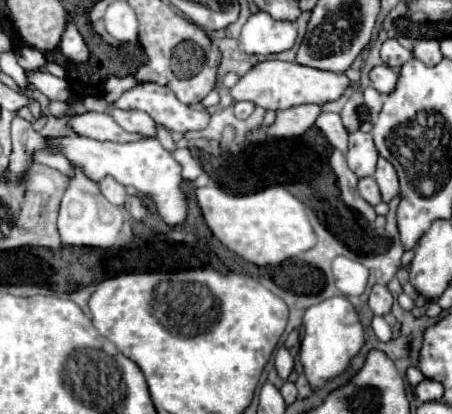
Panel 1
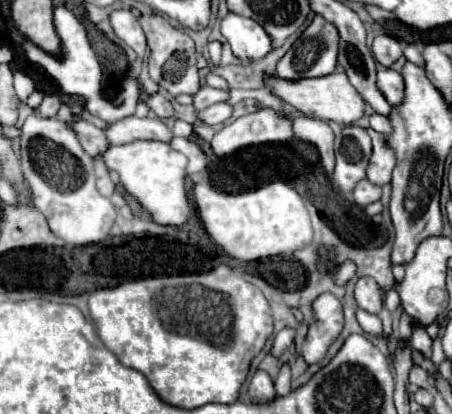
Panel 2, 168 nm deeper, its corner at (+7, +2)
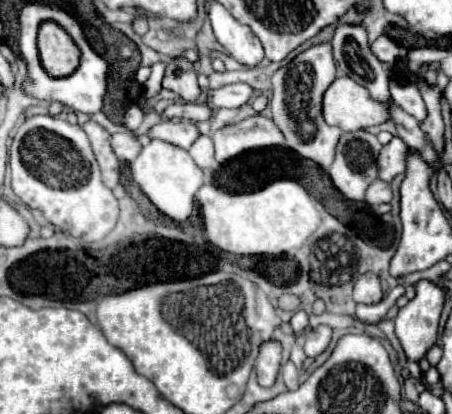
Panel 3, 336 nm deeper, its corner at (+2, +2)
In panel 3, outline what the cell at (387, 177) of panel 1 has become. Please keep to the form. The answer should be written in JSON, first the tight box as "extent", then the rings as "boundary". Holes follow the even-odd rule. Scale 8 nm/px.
{"extent":[378,137,408,181],"boundary":[[[394,137],[388,145],[384,145],[378,155],[380,179],[392,181],[396,175],[404,173],[406,171],[406,155],[408,155],[408,147],[398,137]]]}

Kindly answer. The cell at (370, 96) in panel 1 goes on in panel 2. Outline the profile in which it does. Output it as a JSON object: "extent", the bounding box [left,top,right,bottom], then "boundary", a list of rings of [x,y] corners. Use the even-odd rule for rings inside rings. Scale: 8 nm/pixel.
{"extent":[369,113,391,135],"boundary":[[[373,113],[369,119],[371,119],[371,127],[373,127],[375,131],[385,133],[385,135],[391,133],[391,123],[389,123],[389,119],[387,119],[385,115],[377,115],[377,113]]]}

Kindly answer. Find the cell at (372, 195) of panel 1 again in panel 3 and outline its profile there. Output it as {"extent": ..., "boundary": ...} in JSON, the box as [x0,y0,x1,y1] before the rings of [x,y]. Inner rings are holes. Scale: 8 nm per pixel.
{"extent":[366,179,392,207],"boundary":[[[376,179],[368,191],[366,191],[366,203],[370,207],[376,207],[380,203],[390,203],[392,201],[392,189],[390,189],[390,183],[382,181],[382,179]]]}

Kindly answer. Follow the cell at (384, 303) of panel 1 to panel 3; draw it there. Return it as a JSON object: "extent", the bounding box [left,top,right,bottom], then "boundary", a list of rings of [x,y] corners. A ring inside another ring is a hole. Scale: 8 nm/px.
{"extent":[354,273,384,303],"boundary":[[[364,273],[354,285],[354,301],[356,303],[378,303],[384,297],[380,289],[380,279],[374,273]]]}

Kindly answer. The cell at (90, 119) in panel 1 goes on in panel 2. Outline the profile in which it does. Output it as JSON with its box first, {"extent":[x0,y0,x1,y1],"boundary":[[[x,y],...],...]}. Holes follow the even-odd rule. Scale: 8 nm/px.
{"extent":[105,117,173,145],"boundary":[[[125,117],[117,123],[111,123],[105,129],[105,137],[109,143],[123,145],[137,139],[157,139],[157,141],[171,141],[173,133],[167,129],[167,125],[157,117]]]}

